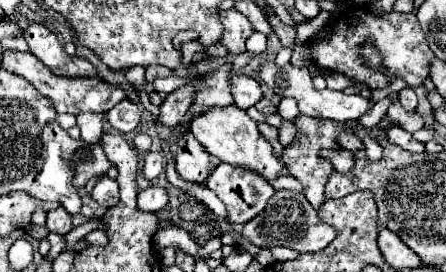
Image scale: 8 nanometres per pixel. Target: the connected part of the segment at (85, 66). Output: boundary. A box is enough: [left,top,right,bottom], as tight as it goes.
[25,25,97,77]

